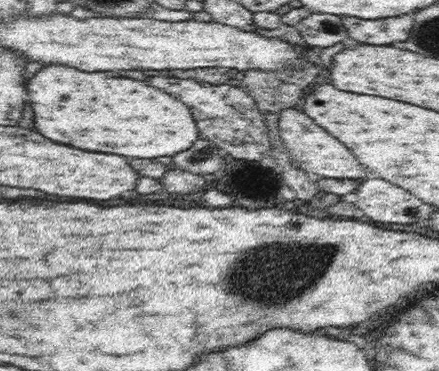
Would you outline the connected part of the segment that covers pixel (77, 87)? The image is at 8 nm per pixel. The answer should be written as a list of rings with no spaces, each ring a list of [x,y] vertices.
[[[52,64],[27,77],[25,86],[32,96],[36,130],[58,144],[130,158],[160,158],[188,150],[198,139],[193,114],[178,98],[146,82],[118,78],[114,72],[82,72]]]

